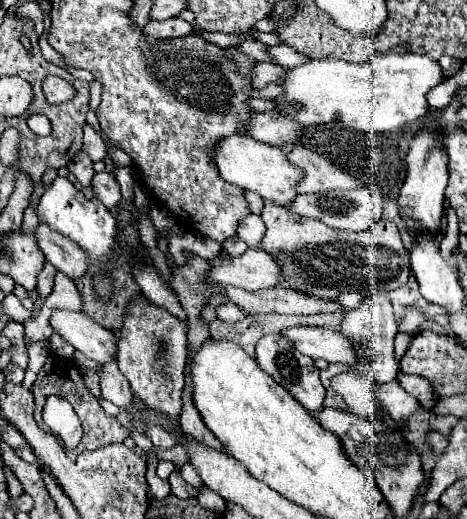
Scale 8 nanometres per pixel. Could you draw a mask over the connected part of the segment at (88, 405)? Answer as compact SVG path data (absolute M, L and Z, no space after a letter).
M50 354L46 364L42 366L42 370L38 372L36 376L36 382L32 384L32 392L34 392L34 420L36 424L46 430L46 424L42 422L42 406L46 402L46 396L50 394L56 394L56 396L62 396L66 400L70 400L70 404L74 406L80 422L82 422L82 428L84 428L84 436L80 440L80 444L76 446L76 450L96 450L100 446L106 446L106 444L112 444L112 442L122 442L124 438L130 436L130 430L126 426L122 426L114 416L108 416L100 402L88 392L84 380L82 380L82 374L76 372L78 370L78 364L74 360L64 360L56 354Z

